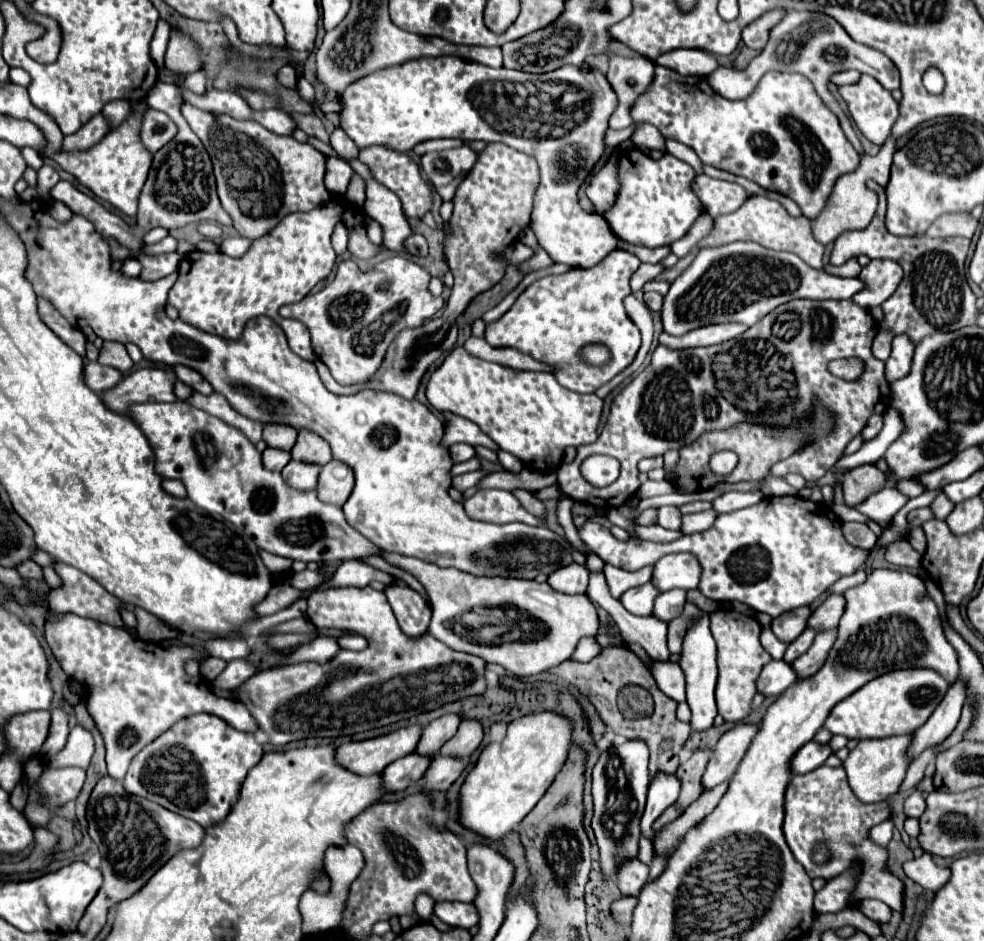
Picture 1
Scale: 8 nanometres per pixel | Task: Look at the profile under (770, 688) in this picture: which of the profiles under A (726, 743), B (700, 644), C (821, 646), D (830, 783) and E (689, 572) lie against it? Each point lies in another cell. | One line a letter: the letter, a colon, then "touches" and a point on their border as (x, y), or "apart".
A: apart
B: apart
C: touches (794, 671)
D: apart
E: apart

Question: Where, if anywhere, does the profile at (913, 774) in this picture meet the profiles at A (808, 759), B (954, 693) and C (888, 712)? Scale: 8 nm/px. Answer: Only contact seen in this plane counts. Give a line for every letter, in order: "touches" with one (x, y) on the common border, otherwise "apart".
A: apart
B: touches (922, 753)
C: apart

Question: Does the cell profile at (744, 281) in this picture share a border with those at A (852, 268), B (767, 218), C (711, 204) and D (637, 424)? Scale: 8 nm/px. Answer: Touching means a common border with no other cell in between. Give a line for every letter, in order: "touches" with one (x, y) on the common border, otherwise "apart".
A: touches (838, 274)
B: touches (767, 248)
C: apart
D: touches (782, 304)

